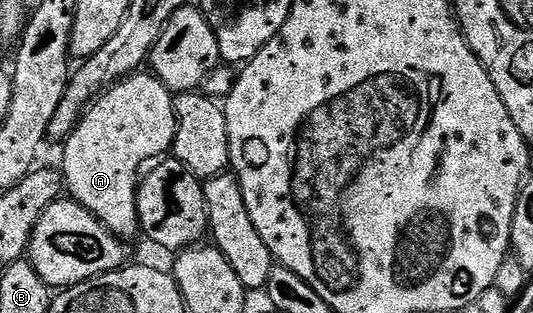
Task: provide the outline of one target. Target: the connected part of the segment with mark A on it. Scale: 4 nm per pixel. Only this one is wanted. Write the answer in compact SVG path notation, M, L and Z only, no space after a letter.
M145 73L126 75L120 83L90 103L85 115L77 122L77 128L64 140L65 152L59 164L68 198L83 205L122 241L130 241L139 235L139 176L146 164L160 160L172 148L177 128L174 92L167 90L156 75L141 74Z

